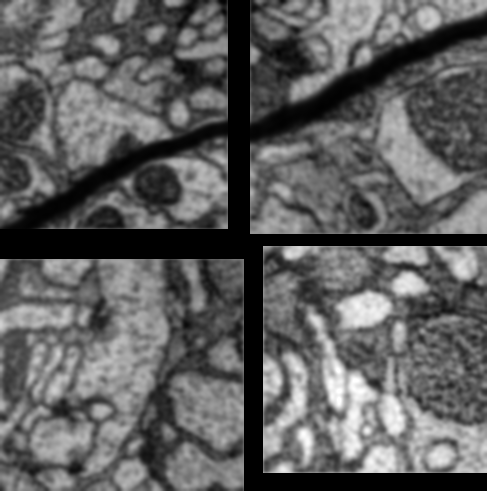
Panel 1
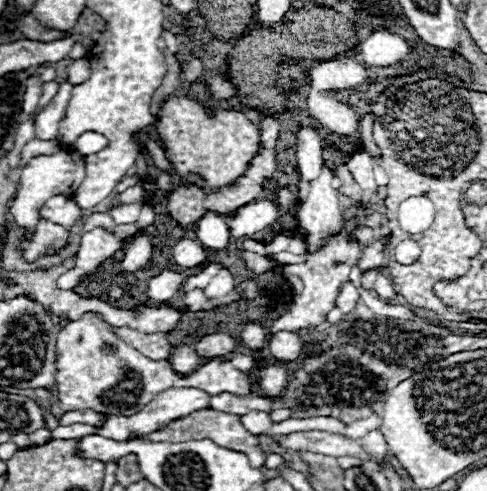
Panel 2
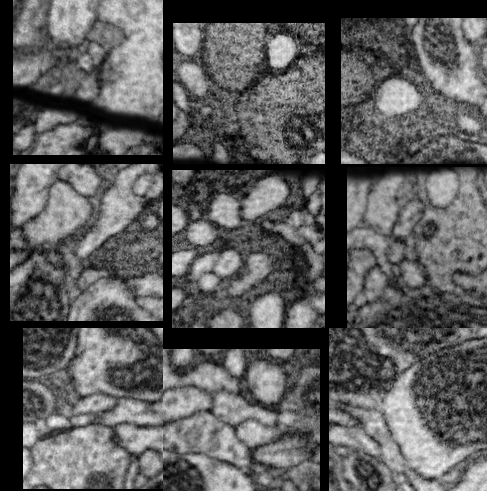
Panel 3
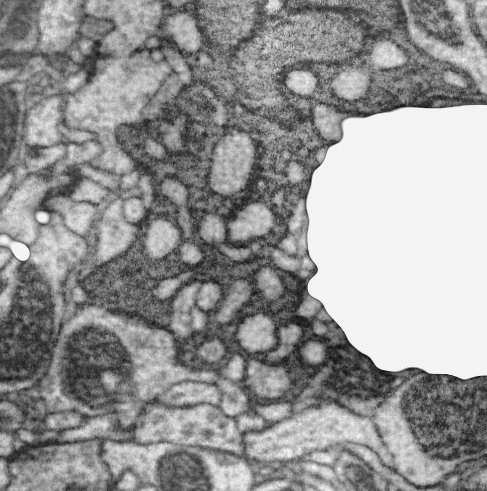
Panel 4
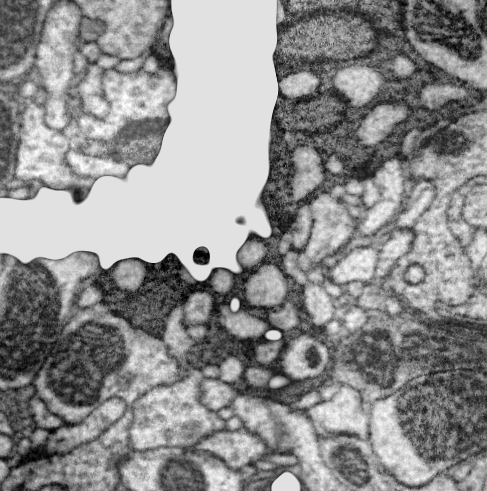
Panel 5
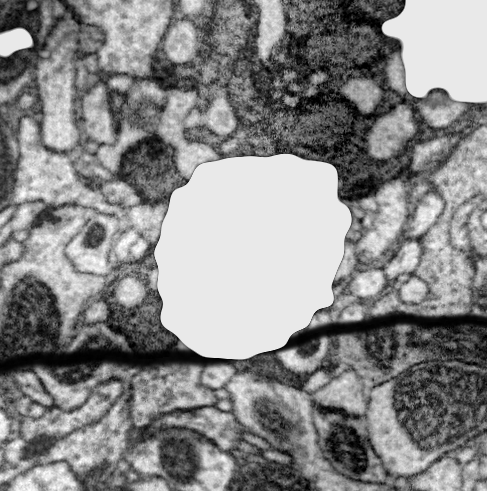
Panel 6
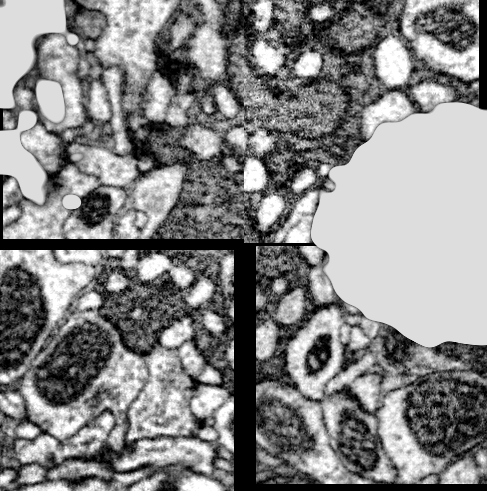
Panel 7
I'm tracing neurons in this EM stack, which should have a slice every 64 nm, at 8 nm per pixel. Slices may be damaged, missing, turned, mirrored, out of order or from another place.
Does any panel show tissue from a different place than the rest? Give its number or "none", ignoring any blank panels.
none

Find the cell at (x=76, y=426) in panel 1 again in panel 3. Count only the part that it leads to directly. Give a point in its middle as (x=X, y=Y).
(x=53, y=148)

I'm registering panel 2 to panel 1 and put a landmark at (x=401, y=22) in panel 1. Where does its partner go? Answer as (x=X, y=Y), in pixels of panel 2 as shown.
(x=381, y=255)

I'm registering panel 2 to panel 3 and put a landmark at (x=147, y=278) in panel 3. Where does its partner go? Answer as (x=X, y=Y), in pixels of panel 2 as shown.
(x=135, y=313)

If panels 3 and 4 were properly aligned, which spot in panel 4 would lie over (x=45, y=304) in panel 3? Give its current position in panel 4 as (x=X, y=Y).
(x=34, y=327)

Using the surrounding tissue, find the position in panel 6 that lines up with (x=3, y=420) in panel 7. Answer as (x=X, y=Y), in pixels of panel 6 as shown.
(x=11, y=395)

